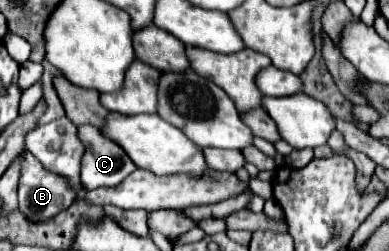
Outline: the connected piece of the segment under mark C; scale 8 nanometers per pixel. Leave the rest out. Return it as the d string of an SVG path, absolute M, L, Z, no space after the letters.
M92 125L78 127L80 139L86 145L86 153L82 159L82 185L84 189L98 189L98 187L112 187L130 175L136 165L124 153L120 145L106 139L100 129Z

